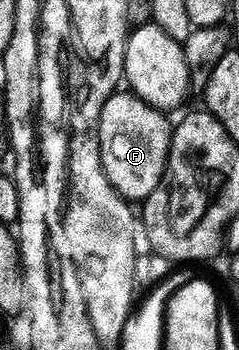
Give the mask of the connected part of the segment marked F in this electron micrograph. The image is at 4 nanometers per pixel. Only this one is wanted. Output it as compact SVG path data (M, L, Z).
M118 90L107 98L97 123L101 165L111 186L130 202L144 201L155 190L169 159L171 120L160 108L153 108L131 90Z

